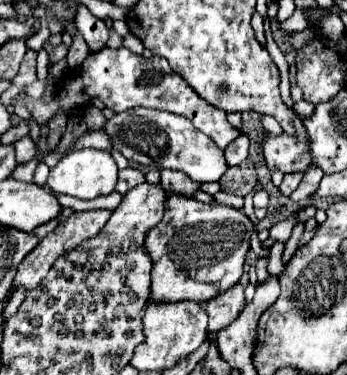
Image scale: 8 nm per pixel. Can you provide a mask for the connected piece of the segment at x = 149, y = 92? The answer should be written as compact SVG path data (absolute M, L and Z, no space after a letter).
M106 46L100 52L92 52L76 70L70 70L68 76L70 76L68 92L64 96L52 100L50 104L44 104L42 100L38 100L38 102L32 102L30 98L26 100L28 110L34 114L38 124L48 122L58 110L68 112L72 106L88 104L94 96L98 96L104 102L104 106L108 106L114 112L124 112L134 106L146 106L146 108L168 110L168 112L186 116L192 120L194 128L204 132L206 136L210 136L220 150L224 150L230 142L234 142L240 136L240 130L228 122L226 112L216 106L208 106L208 102L204 102L204 98L200 98L184 82L184 78L180 78L180 74L170 72L168 64L160 56L144 58L140 54L130 52L124 46L118 50L112 50Z

